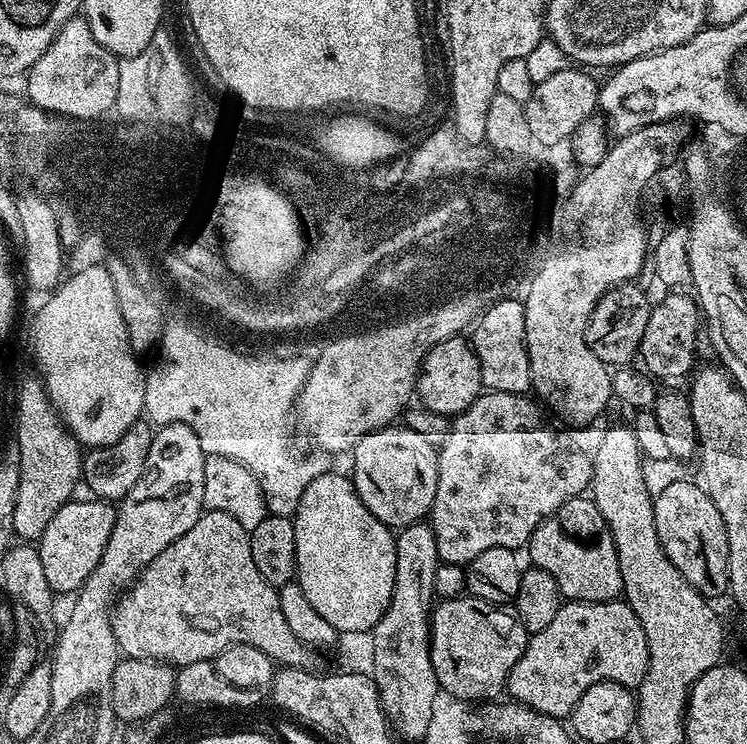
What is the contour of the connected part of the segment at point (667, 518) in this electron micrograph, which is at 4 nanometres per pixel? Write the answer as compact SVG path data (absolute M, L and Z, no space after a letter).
M691 479L671 483L662 494L658 494L652 502L654 506L654 526L658 530L658 542L662 542L662 550L670 562L702 595L715 598L729 591L728 586L728 539L726 526L722 522L722 514L718 514L718 506L709 498L707 491L699 483L691 484Z

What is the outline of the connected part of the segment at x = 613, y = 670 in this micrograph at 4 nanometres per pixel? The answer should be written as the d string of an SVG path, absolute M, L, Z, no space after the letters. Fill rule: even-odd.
M617 598L615 600L607 600L606 602L598 602L597 604L588 604L584 600L573 600L571 602L561 603L558 614L554 614L554 619L548 623L546 630L538 630L531 633L528 637L528 645L522 654L522 658L518 658L518 662L514 662L514 670L510 670L510 678L506 689L507 695L515 703L524 705L525 708L531 708L533 712L541 712L544 716L555 716L557 718L571 717L574 706L578 702L578 698L582 698L582 694L586 694L586 690L590 690L590 686L594 686L603 680L613 680L622 686L636 690L642 681L646 678L646 670L650 662L650 650L646 642L646 630L642 630L642 622L638 622L638 614L634 614L634 610L623 600Z

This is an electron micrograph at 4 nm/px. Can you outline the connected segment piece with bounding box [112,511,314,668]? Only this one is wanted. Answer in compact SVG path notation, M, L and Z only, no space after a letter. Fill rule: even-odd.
M205 511L198 518L198 522L194 522L194 526L190 530L186 530L186 534L182 534L182 538L170 542L170 546L166 546L166 550L162 550L162 554L158 554L154 558L154 562L146 565L135 583L117 599L112 613L112 629L121 653L127 659L163 660L165 664L173 666L183 666L190 662L209 660L211 656L217 656L218 653L226 650L231 644L254 646L258 650L262 650L262 654L266 654L277 665L291 666L293 668L308 668L311 665L312 655L314 655L313 649L305 644L303 640L297 640L296 635L290 630L290 626L286 626L286 617L282 615L280 609L279 591L273 588L271 584L268 584L266 578L262 578L261 572L258 571L258 566L254 566L254 554L250 554L250 534L238 521L230 518L230 514L222 514L221 512Z

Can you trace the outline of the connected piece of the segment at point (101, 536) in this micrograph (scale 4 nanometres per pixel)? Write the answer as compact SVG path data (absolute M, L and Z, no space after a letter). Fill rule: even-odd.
M73 498L50 518L46 530L40 535L35 545L38 558L42 558L42 570L46 573L46 582L50 582L50 590L54 594L60 592L79 593L80 587L94 574L102 554L106 550L106 542L110 542L110 534L114 530L116 508L109 501L87 498Z

